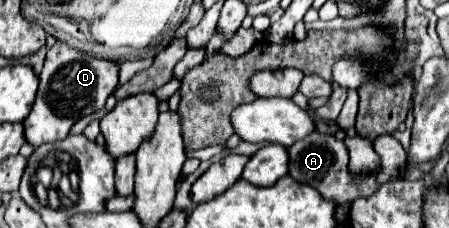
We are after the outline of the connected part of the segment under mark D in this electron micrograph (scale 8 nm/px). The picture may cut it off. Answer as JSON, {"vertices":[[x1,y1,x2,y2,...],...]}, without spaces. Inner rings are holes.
{"vertices":[[56,42,52,48,48,48,46,62,40,72,38,96,36,96,30,116,24,120,26,142,38,148,46,142,62,140,68,136,76,120,96,110,102,110,108,96,118,86,118,68,120,64,114,60,96,58,92,54,74,50,64,42]]}

